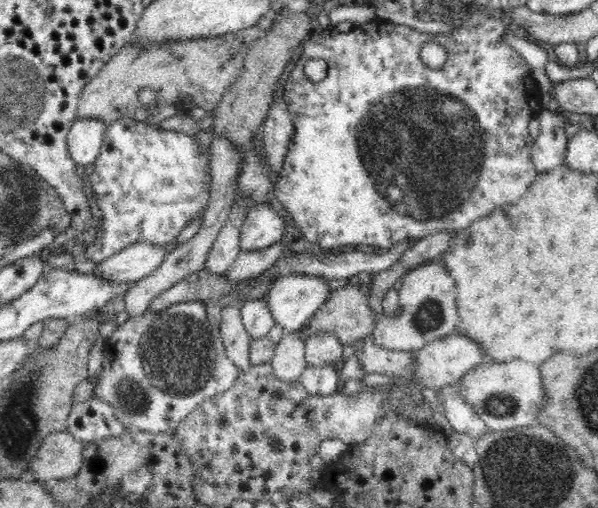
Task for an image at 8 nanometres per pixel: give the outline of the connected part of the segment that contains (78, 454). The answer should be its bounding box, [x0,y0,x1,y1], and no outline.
[30,431,83,490]

